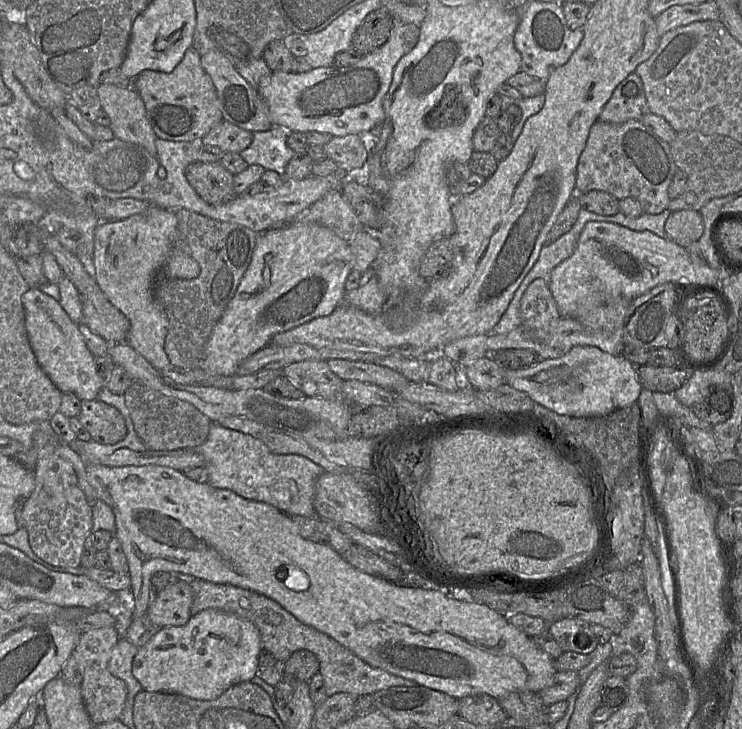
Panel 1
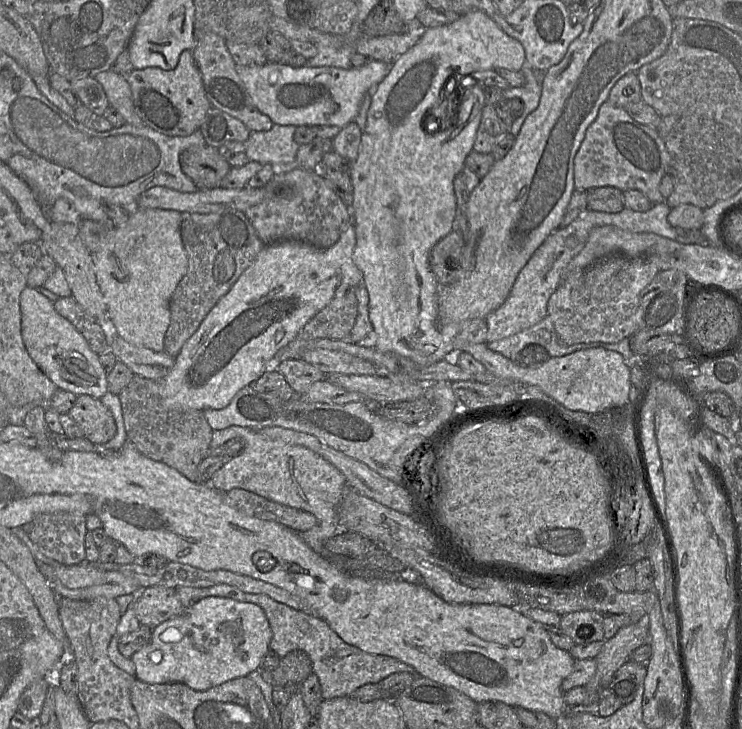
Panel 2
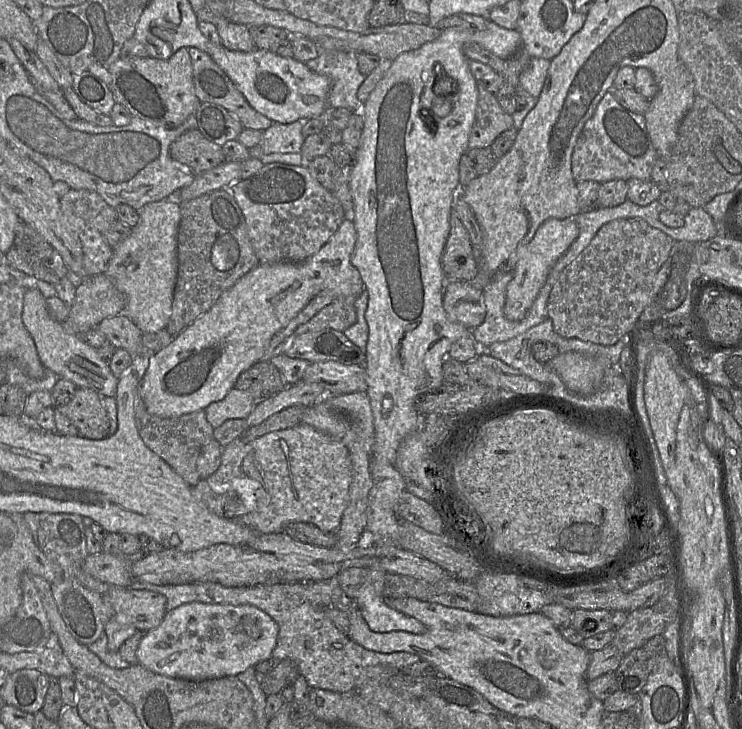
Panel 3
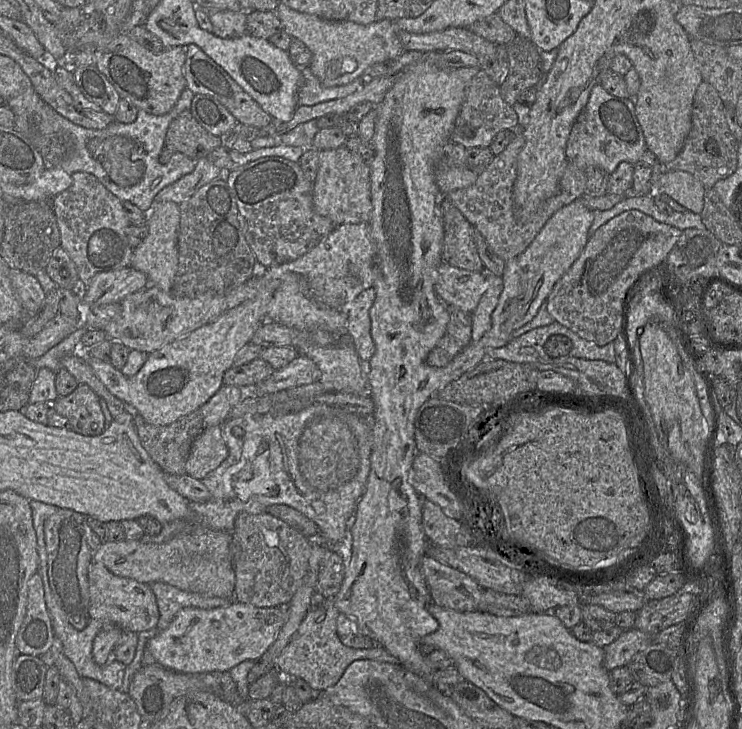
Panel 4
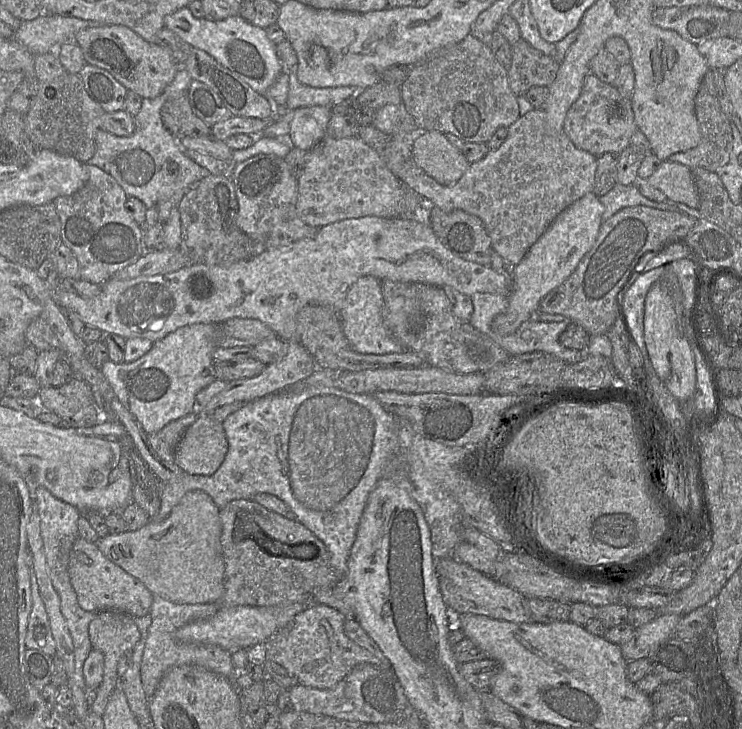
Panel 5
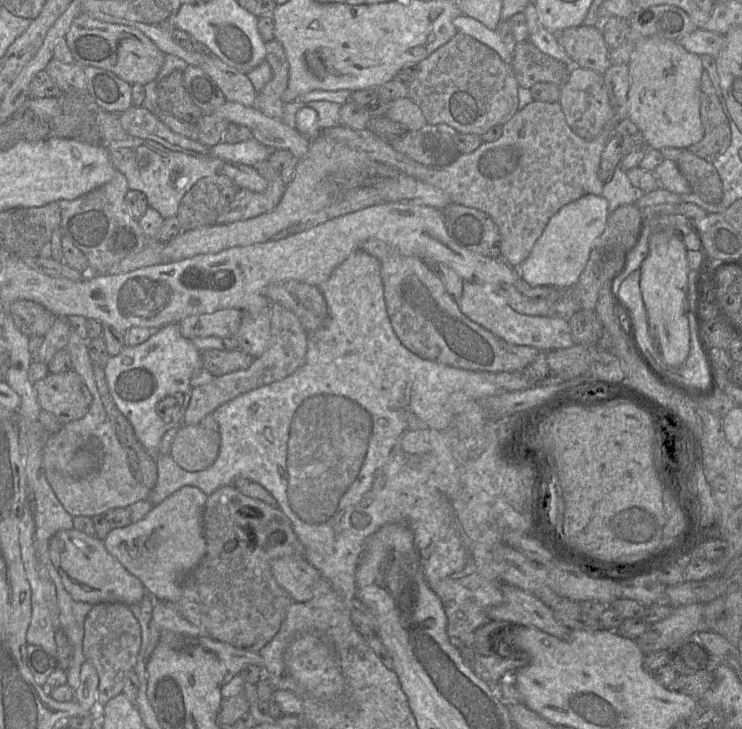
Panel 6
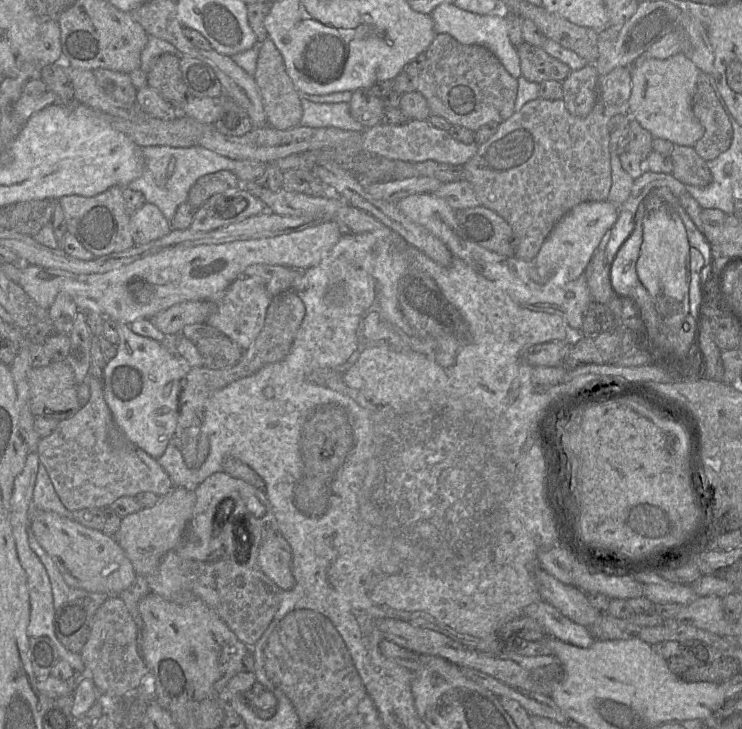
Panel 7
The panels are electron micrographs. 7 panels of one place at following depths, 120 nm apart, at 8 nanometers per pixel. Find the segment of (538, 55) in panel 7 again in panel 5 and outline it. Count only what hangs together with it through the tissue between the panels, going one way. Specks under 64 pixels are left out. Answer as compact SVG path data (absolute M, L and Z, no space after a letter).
M524 39L511 45L512 62L508 69L509 85L518 96L533 86L549 87L556 79L561 63L531 46Z

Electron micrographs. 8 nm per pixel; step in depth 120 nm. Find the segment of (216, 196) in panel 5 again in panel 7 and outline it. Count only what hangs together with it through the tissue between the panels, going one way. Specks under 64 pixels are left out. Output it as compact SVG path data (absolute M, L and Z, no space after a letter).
M220 170L200 177L191 187L187 201L198 209L212 195L237 187L236 175L229 170Z

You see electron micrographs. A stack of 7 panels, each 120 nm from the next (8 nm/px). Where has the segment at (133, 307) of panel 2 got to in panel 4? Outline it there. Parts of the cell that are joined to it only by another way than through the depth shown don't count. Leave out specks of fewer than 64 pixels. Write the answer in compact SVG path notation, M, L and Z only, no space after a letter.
M173 202L160 203L150 207L146 226L148 235L133 249L131 267L143 272L148 278L148 286L155 286L171 292L178 268L178 233L180 228L179 206Z

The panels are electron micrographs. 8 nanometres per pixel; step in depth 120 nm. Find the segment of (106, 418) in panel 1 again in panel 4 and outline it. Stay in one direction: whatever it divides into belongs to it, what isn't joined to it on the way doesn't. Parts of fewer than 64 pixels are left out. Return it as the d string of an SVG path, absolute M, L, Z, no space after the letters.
M78 384L67 396L58 396L50 408L66 418L68 427L78 434L97 436L105 429L99 396L86 384Z

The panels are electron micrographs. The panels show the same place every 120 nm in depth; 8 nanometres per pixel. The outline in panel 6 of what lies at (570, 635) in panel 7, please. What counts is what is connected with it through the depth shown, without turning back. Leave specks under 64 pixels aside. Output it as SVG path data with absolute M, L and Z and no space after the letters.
M502 583L503 601L488 610L489 621L535 627L562 640L568 640L571 629L554 616L553 610L535 595L516 586Z

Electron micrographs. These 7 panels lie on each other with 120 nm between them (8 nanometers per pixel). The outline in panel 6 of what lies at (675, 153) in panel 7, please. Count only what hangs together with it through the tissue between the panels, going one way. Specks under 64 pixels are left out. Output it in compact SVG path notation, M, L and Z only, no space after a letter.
M684 149L677 166L692 188L702 200L717 205L723 198L723 185L719 173L712 163Z

